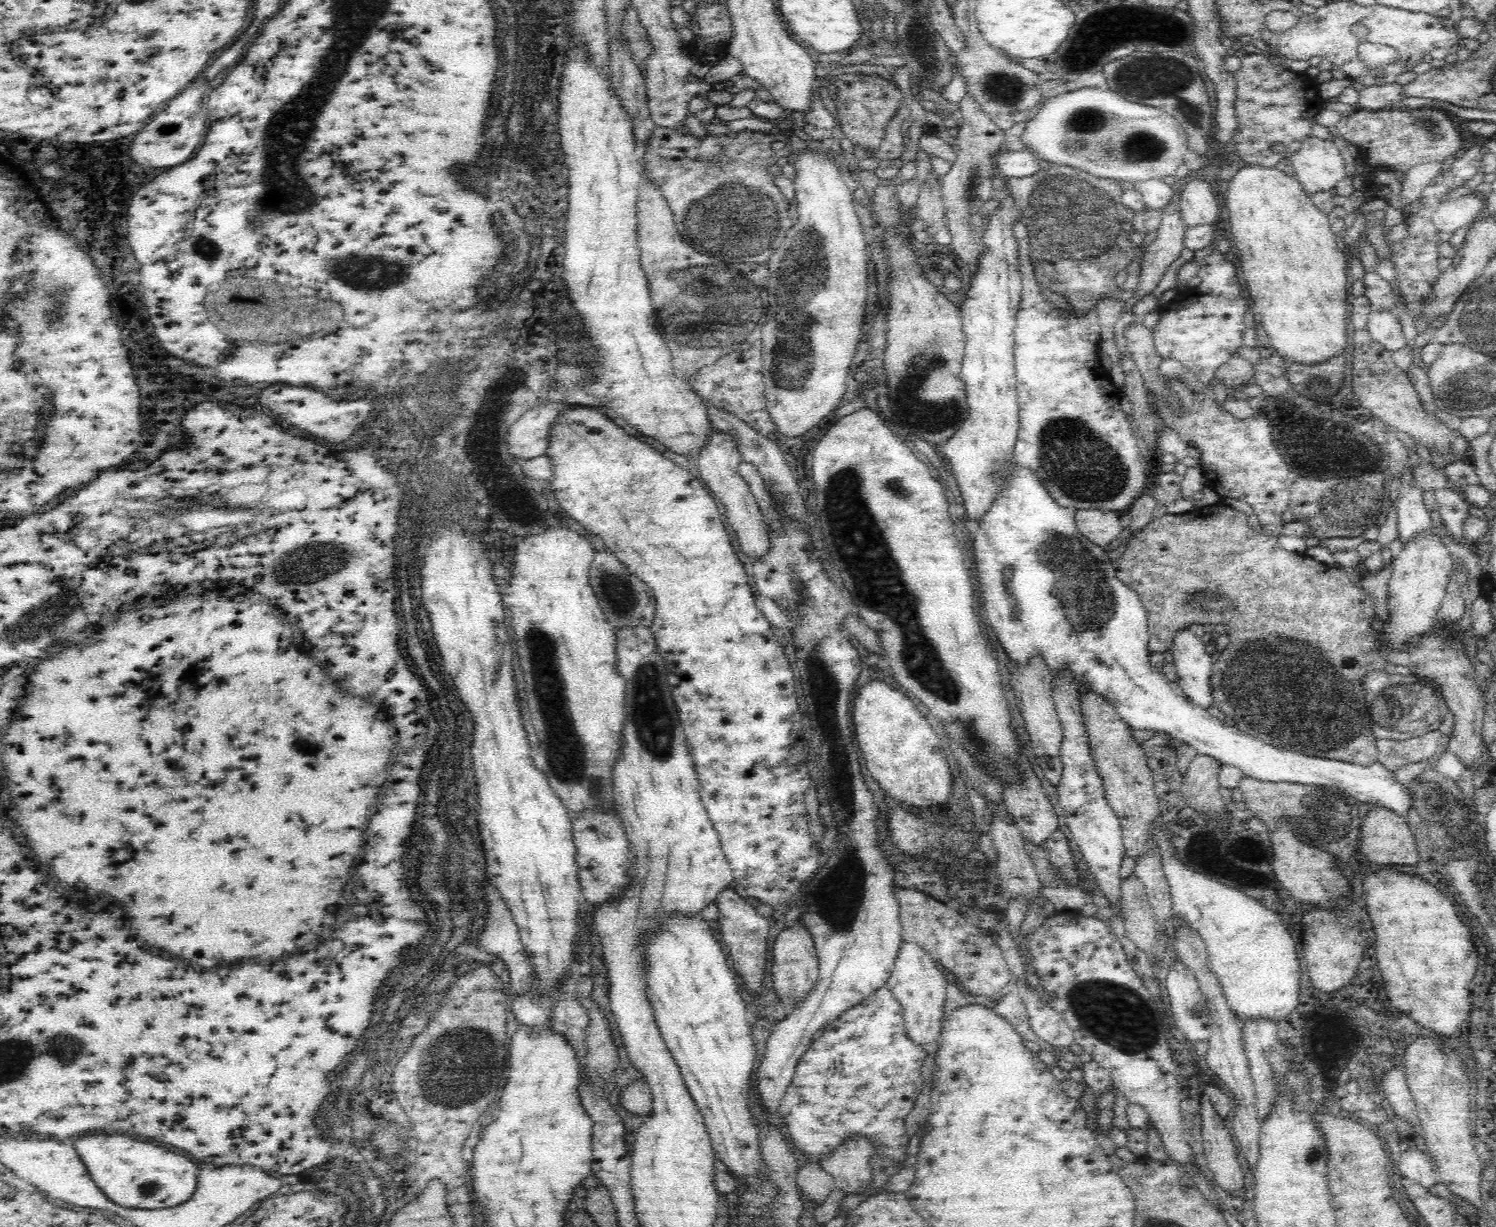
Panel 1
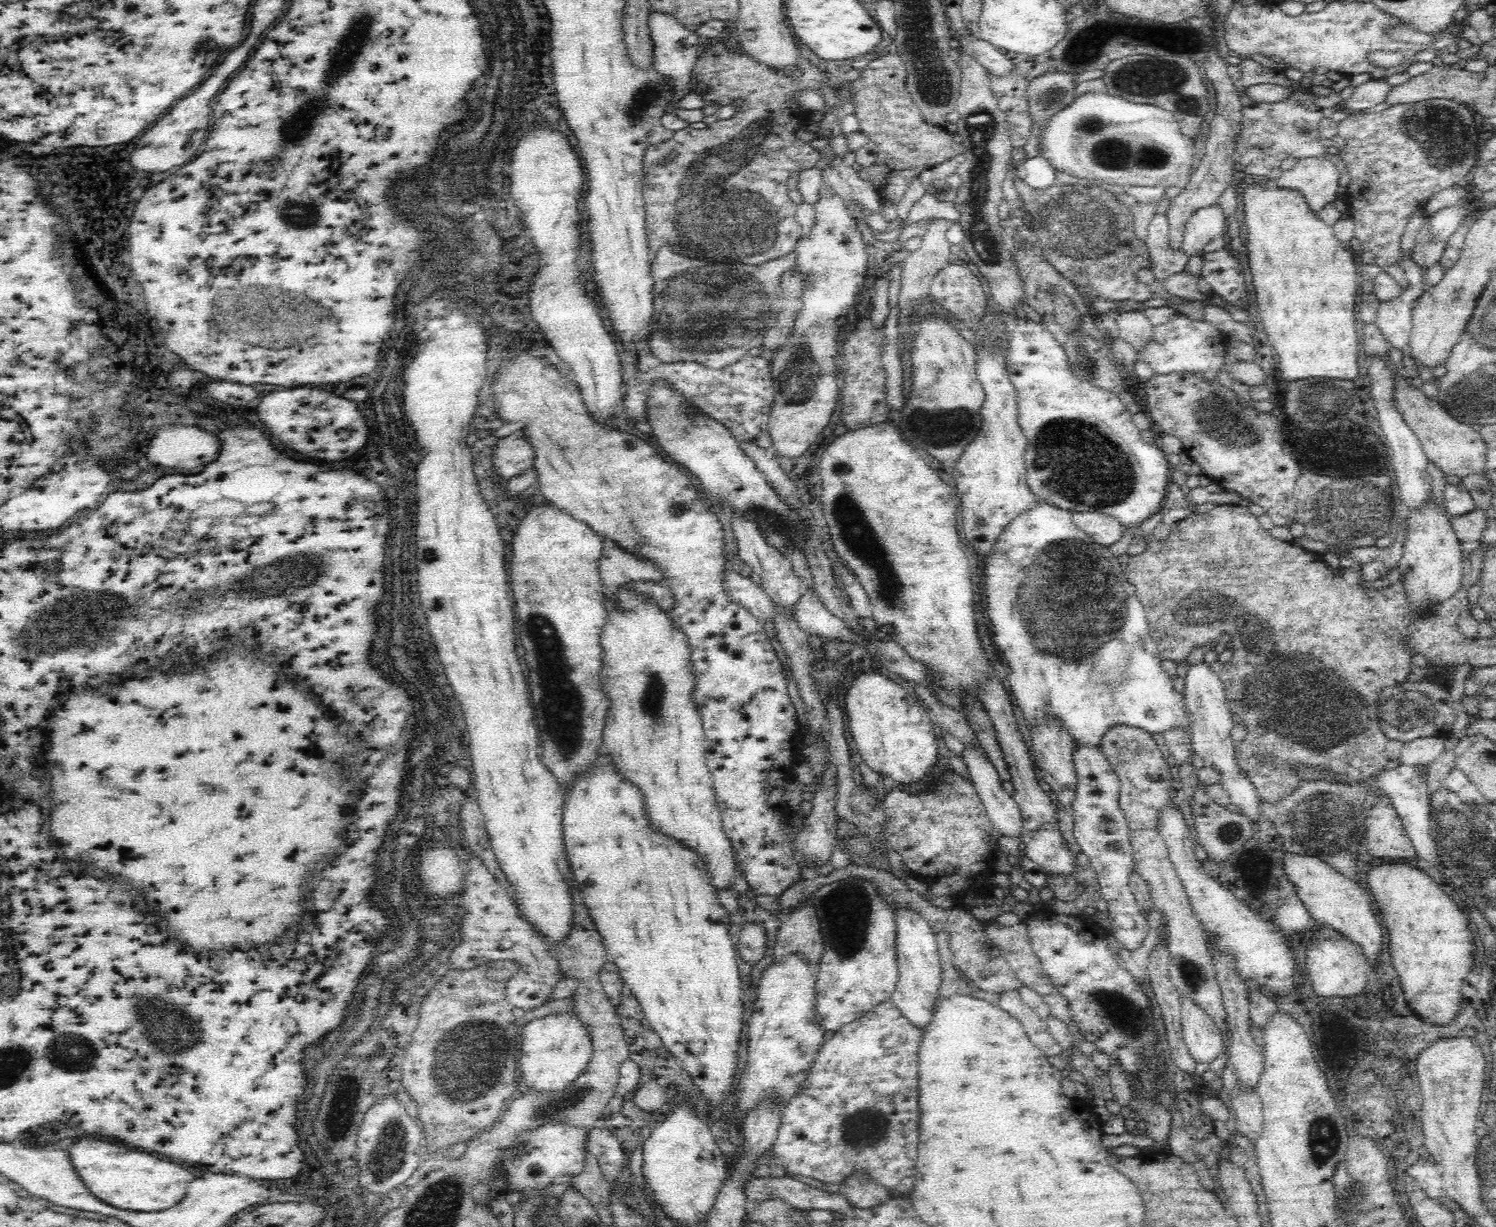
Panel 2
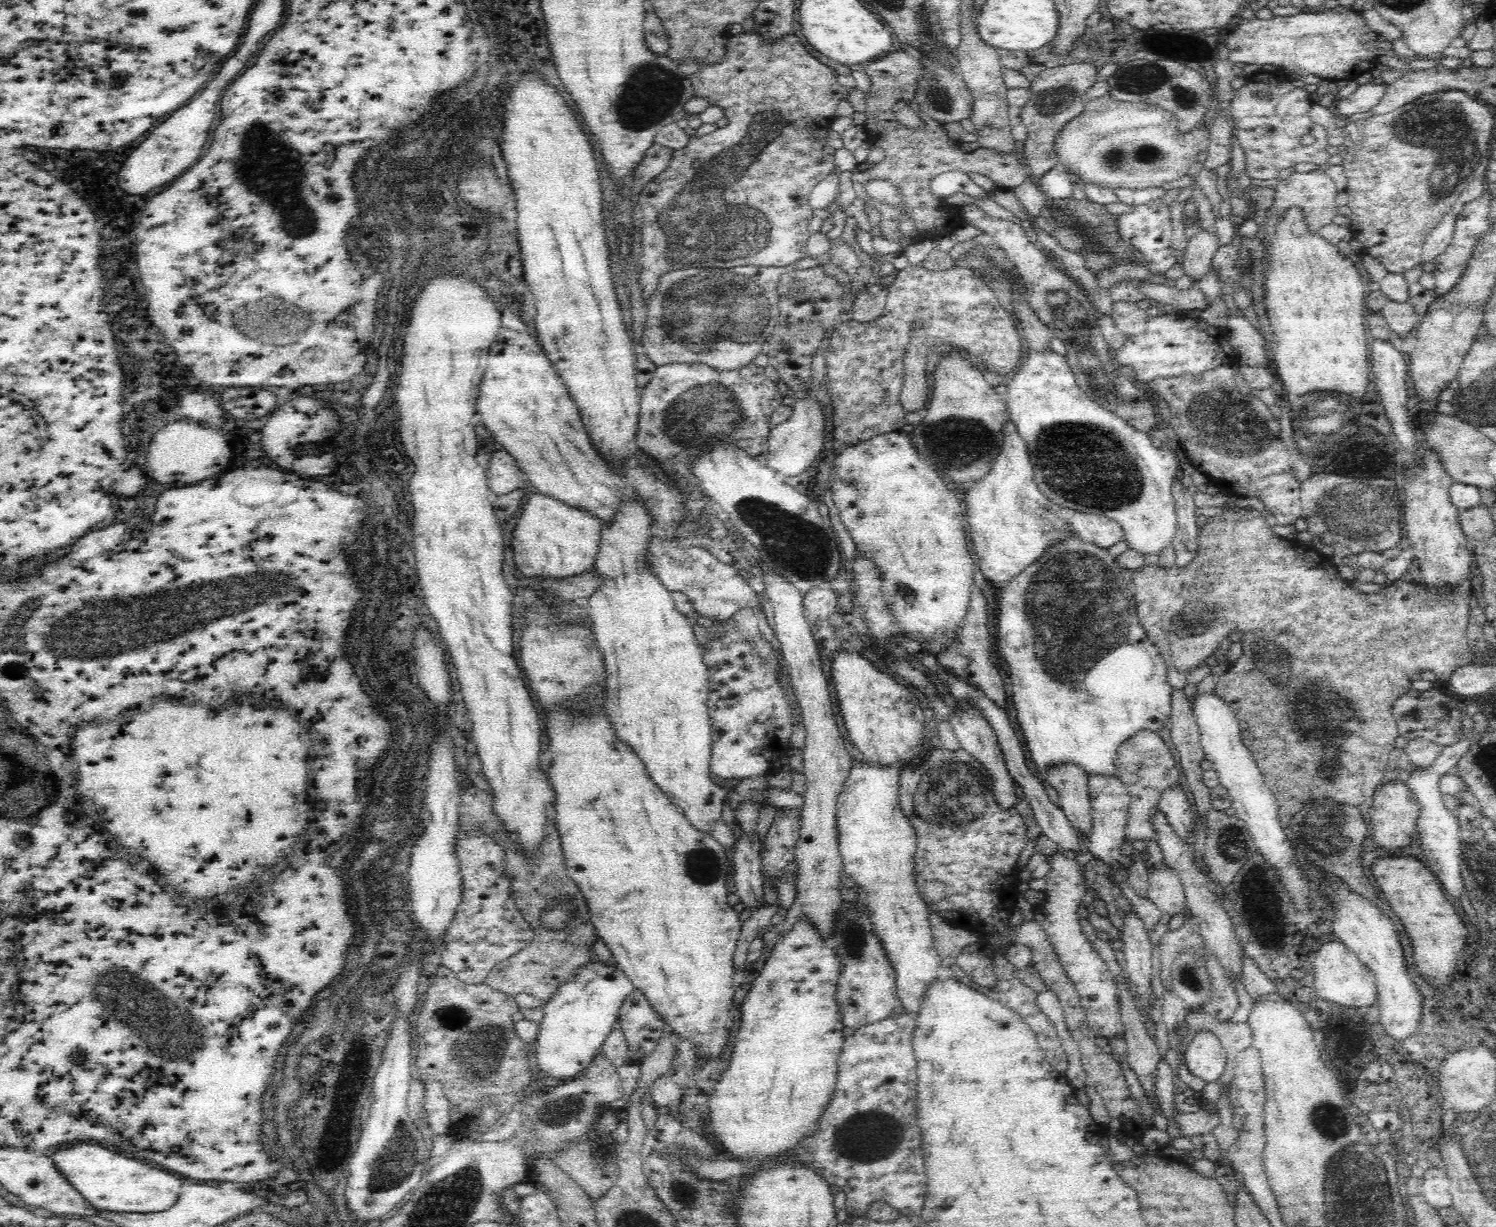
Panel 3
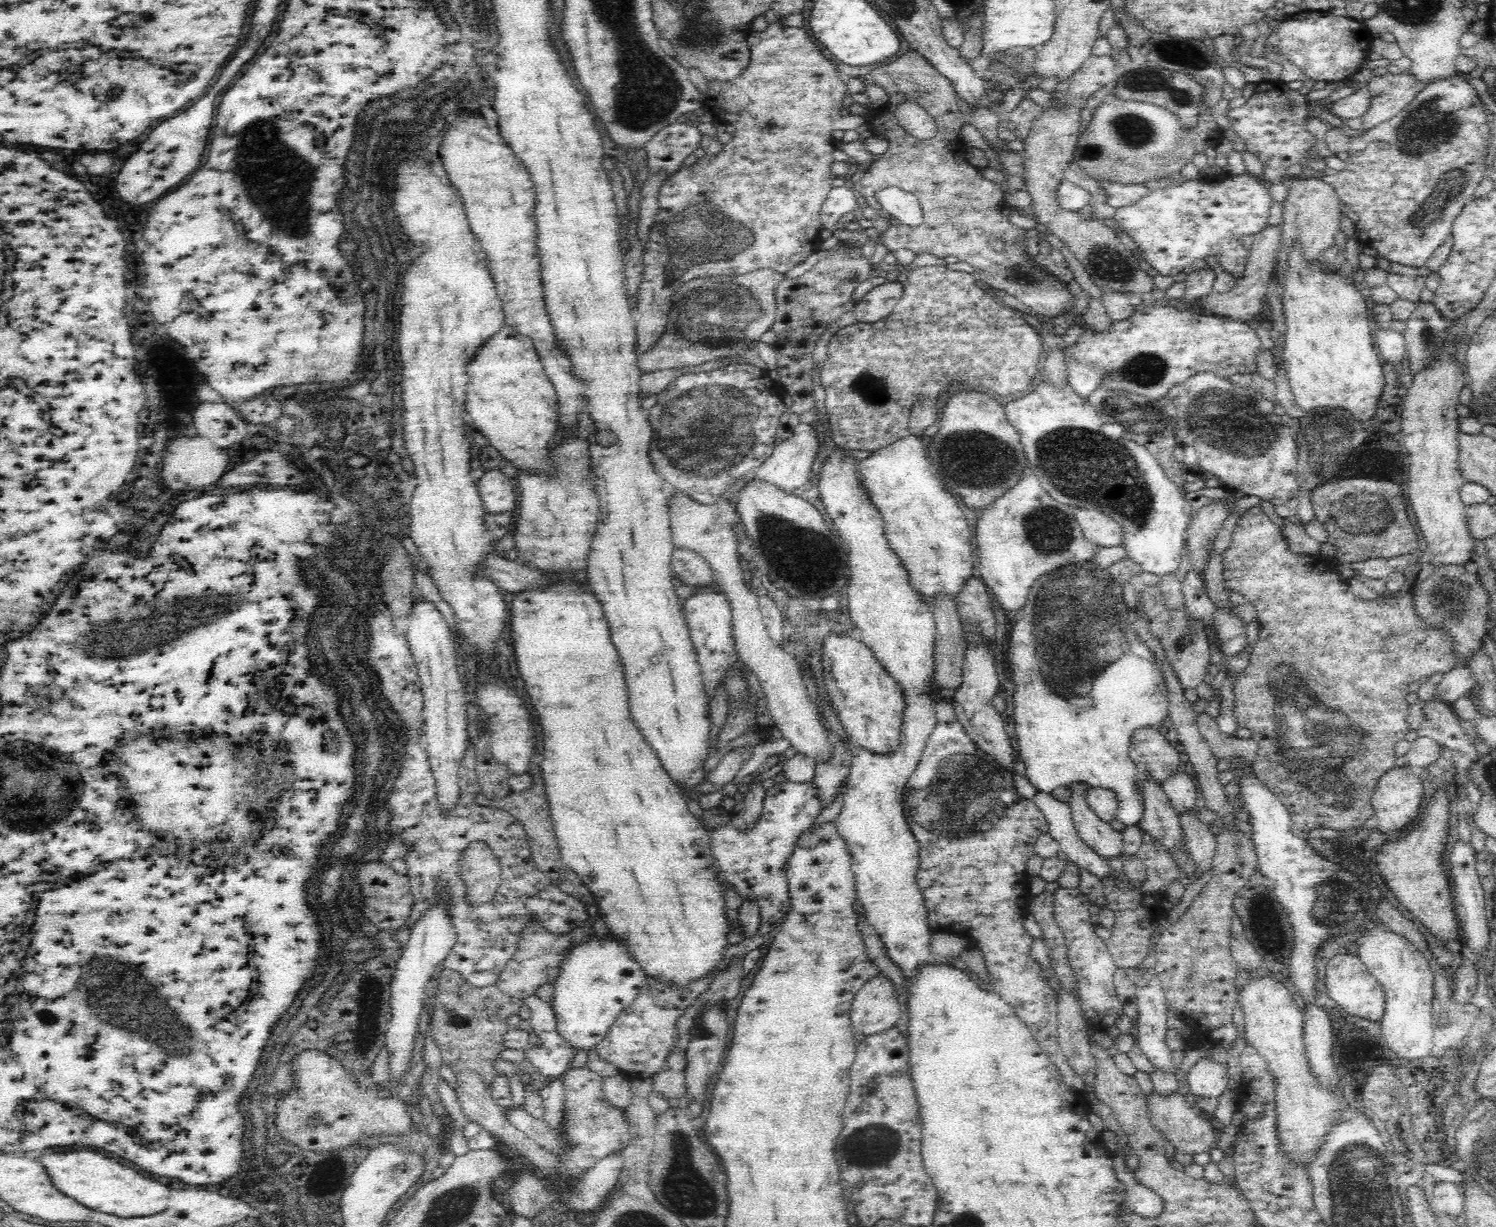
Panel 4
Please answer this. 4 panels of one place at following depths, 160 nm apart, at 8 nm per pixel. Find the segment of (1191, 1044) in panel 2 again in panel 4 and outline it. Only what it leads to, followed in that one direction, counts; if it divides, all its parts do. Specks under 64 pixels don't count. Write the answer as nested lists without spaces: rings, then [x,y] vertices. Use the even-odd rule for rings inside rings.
[[[1202,1058],[1188,1074],[1190,1094],[1198,1099],[1220,1098],[1228,1088],[1227,1070],[1213,1059]]]

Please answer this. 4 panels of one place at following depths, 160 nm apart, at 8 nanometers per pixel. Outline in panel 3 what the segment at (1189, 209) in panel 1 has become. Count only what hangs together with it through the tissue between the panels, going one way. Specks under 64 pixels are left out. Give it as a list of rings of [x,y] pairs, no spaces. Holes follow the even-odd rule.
[[[1202,229],[1198,235],[1192,237],[1186,246],[1186,256],[1184,256],[1184,274],[1189,276],[1192,284],[1198,284],[1208,273],[1212,271],[1212,263],[1216,255],[1219,240],[1217,235]]]

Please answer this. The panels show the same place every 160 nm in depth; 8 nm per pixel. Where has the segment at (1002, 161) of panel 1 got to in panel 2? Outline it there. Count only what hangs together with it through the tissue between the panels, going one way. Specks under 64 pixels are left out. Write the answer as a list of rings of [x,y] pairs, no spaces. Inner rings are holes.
[[[1042,154],[1022,162],[1015,170],[1015,176],[1036,190],[1046,190],[1058,185],[1058,172]]]

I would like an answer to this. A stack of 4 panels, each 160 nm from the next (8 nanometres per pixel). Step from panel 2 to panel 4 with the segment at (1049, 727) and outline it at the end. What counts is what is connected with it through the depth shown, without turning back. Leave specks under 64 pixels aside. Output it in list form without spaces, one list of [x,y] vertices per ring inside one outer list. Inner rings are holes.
[[[1077,782],[1072,783],[1069,787],[1075,791],[1069,805],[1072,809],[1073,825],[1078,837],[1104,859],[1124,858],[1122,832],[1117,832],[1108,822],[1100,820],[1100,817],[1084,799],[1084,792],[1088,790],[1089,785]]]

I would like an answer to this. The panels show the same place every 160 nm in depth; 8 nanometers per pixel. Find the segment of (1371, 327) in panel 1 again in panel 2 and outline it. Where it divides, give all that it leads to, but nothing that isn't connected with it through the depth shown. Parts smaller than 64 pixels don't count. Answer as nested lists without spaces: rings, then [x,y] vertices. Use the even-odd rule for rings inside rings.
[[[1404,259],[1399,265],[1406,271],[1410,286],[1403,289],[1400,296],[1380,303],[1375,323],[1384,333],[1389,345],[1402,350],[1409,346],[1413,308],[1426,288],[1422,282],[1423,269],[1414,261]]]

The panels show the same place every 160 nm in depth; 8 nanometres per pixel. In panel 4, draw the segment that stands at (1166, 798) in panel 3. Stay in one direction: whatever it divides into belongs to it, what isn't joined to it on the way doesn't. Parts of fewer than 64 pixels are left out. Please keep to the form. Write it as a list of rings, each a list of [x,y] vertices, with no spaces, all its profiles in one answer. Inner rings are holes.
[[[1176,770],[1172,776],[1163,780],[1161,785],[1178,814],[1182,814],[1182,812],[1186,812],[1186,810],[1190,810],[1195,806],[1198,790],[1194,780],[1188,773]]]

